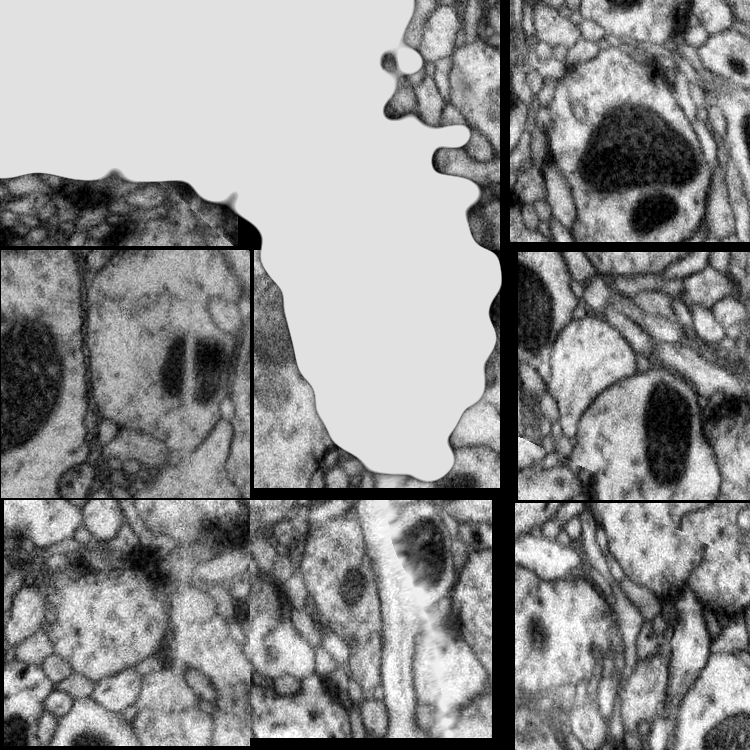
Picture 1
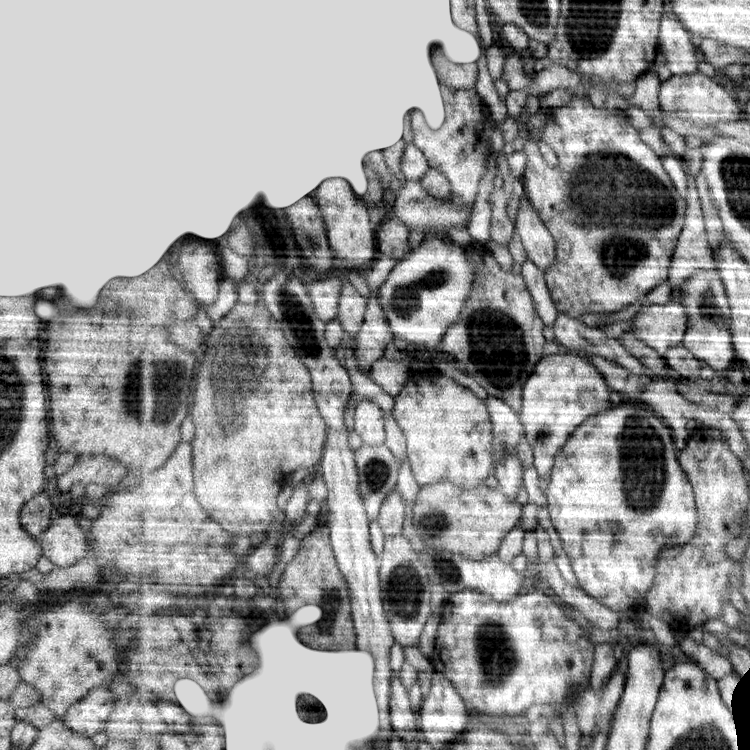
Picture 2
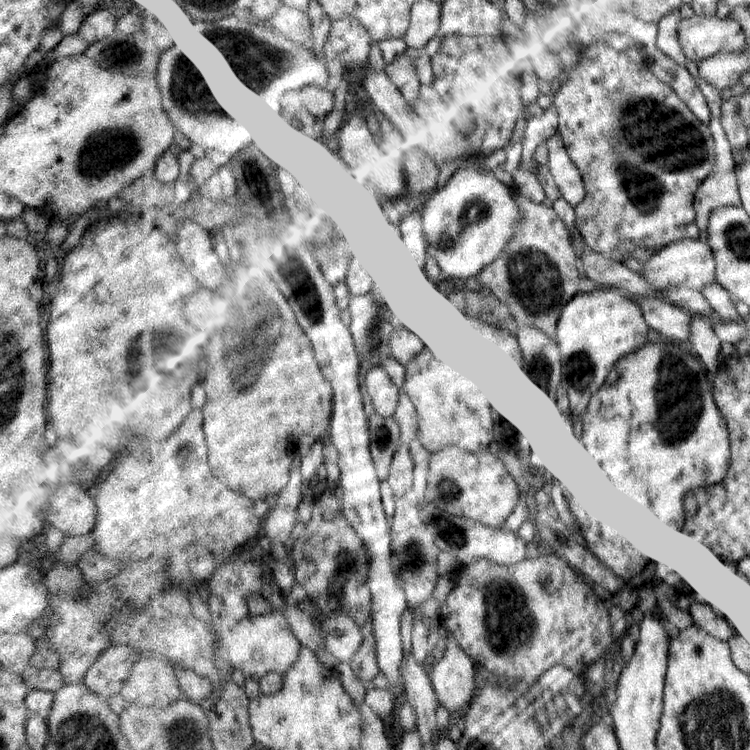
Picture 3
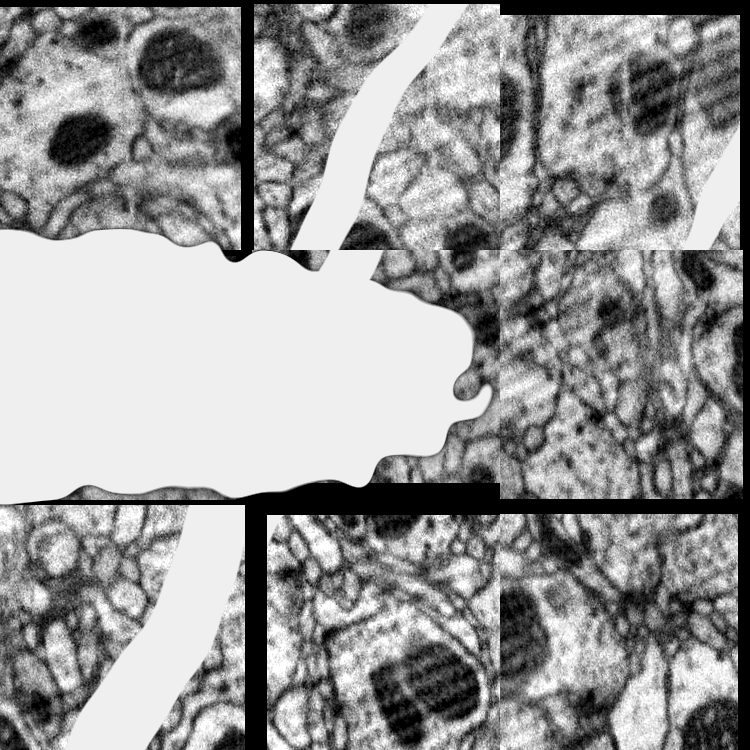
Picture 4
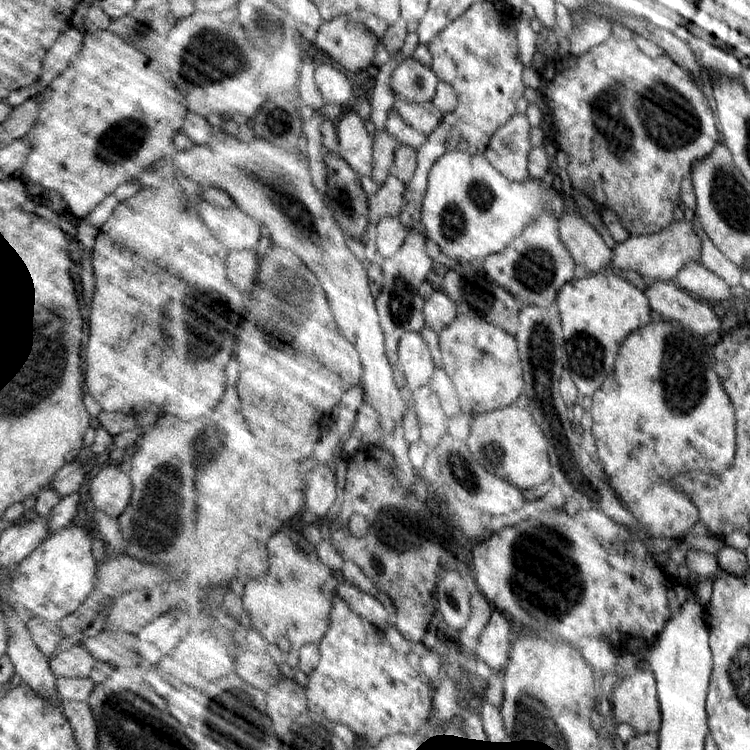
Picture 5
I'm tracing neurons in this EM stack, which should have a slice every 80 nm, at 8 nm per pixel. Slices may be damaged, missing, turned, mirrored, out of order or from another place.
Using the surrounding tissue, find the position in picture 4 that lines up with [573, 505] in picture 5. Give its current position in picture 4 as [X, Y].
[547, 565]

